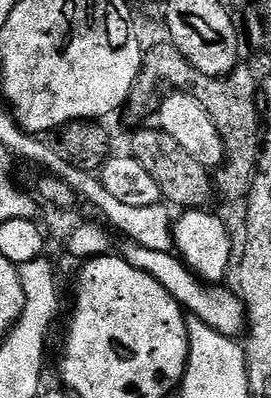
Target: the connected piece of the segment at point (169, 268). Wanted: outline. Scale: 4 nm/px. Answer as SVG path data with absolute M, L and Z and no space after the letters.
M136 243L127 244L122 257L138 271L145 272L164 285L165 289L192 317L200 319L205 328L220 332L225 336L237 338L238 333L243 332L245 307L241 298L231 289L224 289L216 285L202 285L196 281L191 271L175 256L173 252L158 252L144 248Z

